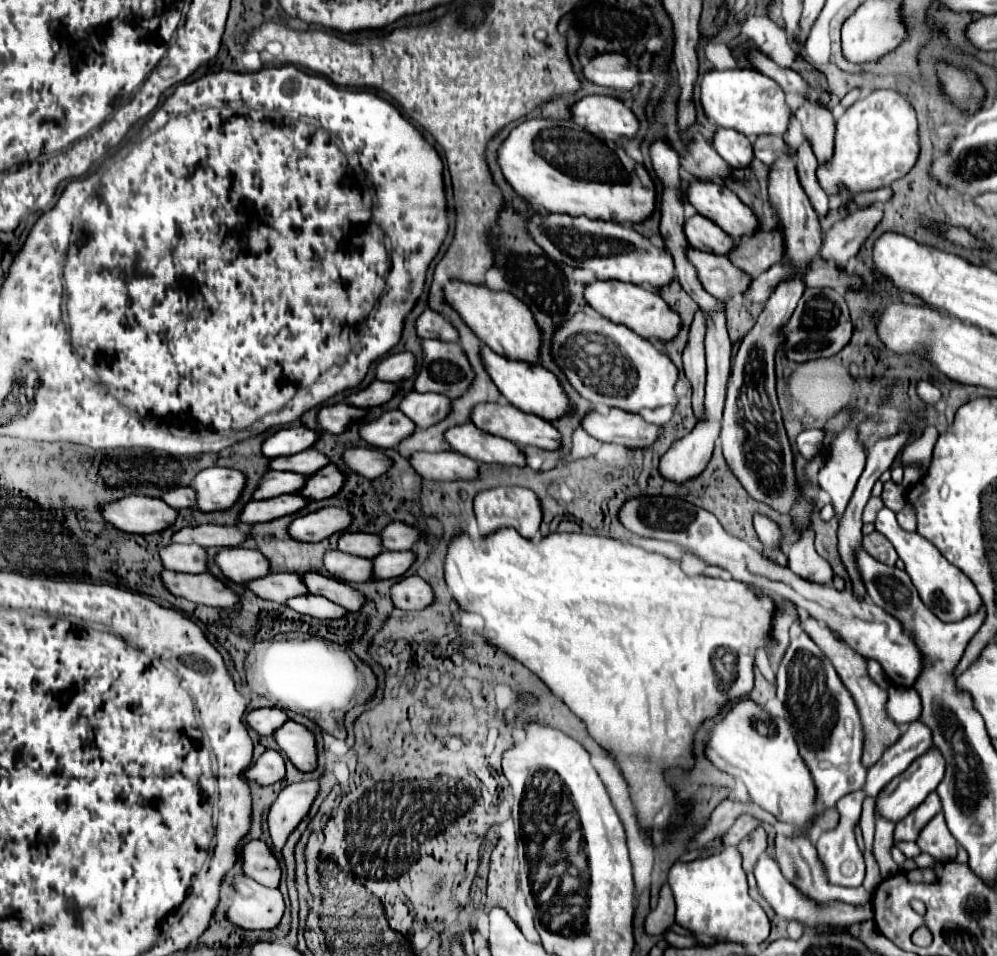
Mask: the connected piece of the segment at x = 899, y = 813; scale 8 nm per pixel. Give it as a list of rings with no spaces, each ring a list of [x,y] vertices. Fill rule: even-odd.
[[[931,749],[931,753],[927,753],[927,757],[919,757],[919,761],[911,763],[911,769],[903,771],[899,777],[895,777],[893,781],[889,781],[885,785],[885,789],[875,799],[875,815],[885,817],[885,819],[889,819],[893,823],[899,823],[915,807],[919,807],[927,799],[929,793],[933,793],[937,789],[939,781],[943,779],[943,771],[945,771],[943,755],[939,753],[939,749]]]

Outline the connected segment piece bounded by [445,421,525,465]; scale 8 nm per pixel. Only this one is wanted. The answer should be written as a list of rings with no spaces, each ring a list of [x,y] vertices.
[[[471,421],[463,425],[455,425],[445,431],[445,441],[451,449],[477,459],[481,463],[501,463],[501,465],[525,465],[523,455],[517,445],[495,437],[491,433],[483,433]]]

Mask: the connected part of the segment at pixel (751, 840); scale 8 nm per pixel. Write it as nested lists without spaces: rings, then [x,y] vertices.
[[[757,827],[755,831],[751,831],[739,845],[737,851],[741,855],[743,861],[743,871],[753,871],[755,861],[759,859],[759,855],[767,849],[767,835],[761,827]]]

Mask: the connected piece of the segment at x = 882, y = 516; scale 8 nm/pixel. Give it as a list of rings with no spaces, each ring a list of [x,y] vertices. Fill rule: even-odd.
[[[883,507],[881,511],[877,511],[877,519],[875,519],[875,529],[879,533],[883,533],[895,547],[895,551],[899,553],[899,559],[905,563],[905,571],[909,573],[911,581],[917,585],[917,591],[921,595],[921,601],[945,623],[949,621],[961,621],[967,615],[975,613],[975,609],[979,609],[981,605],[981,597],[973,585],[973,581],[959,571],[957,567],[953,567],[941,553],[939,549],[923,539],[919,533],[909,533],[905,529],[899,527],[895,513],[887,507]]]

